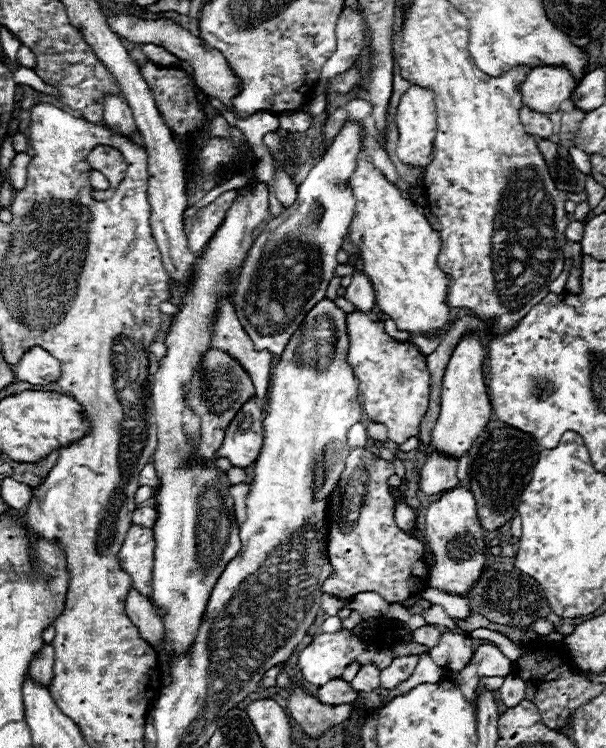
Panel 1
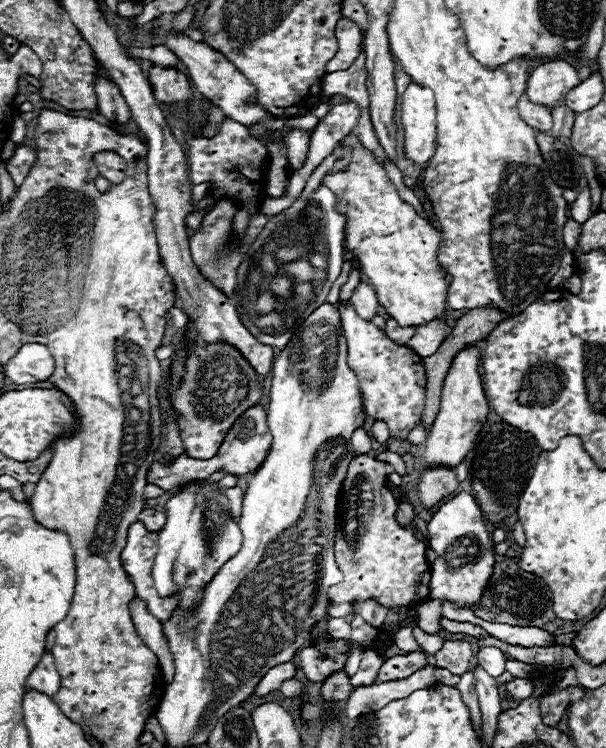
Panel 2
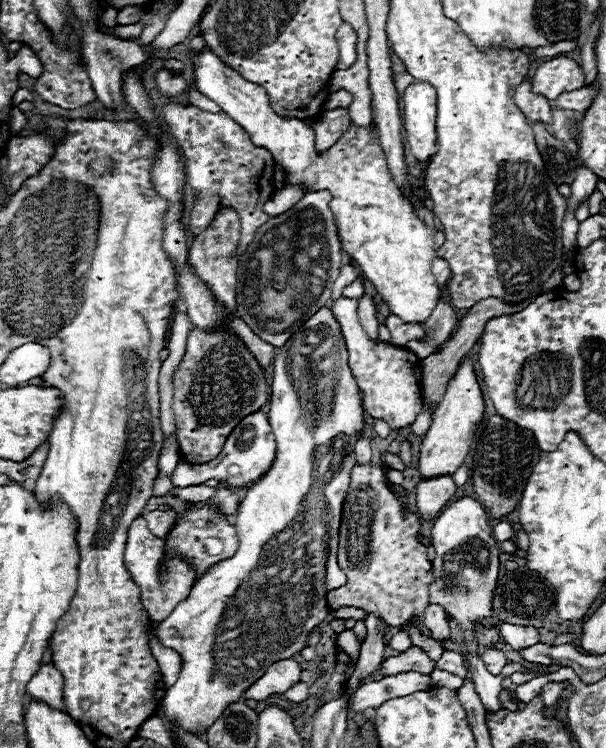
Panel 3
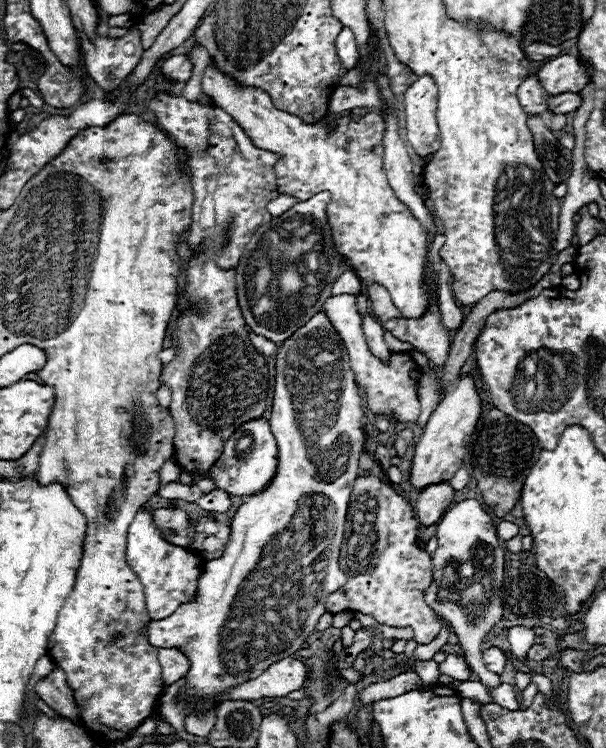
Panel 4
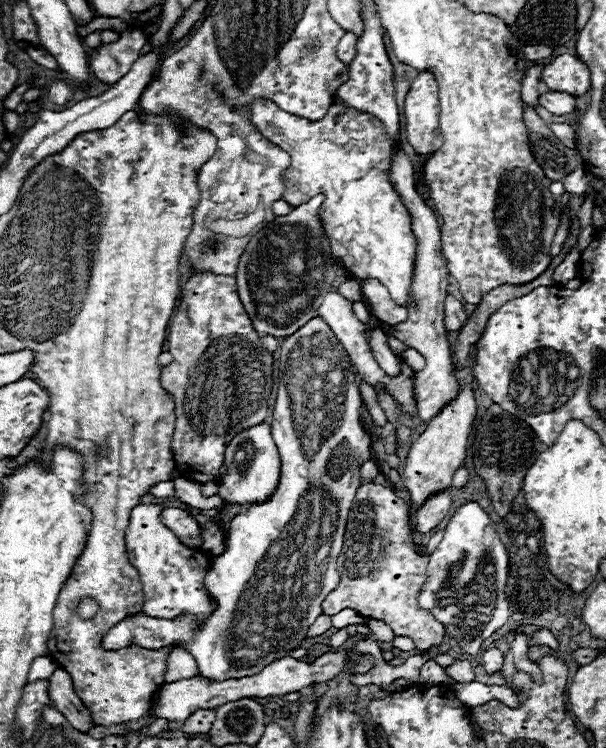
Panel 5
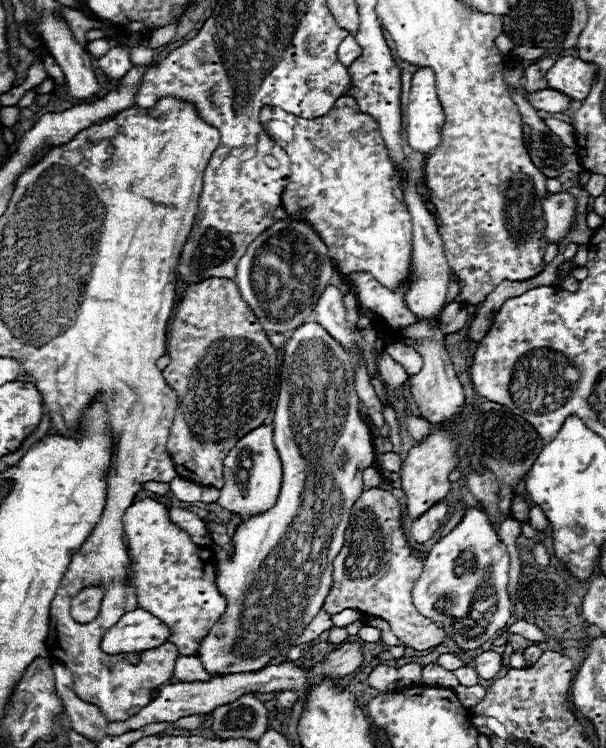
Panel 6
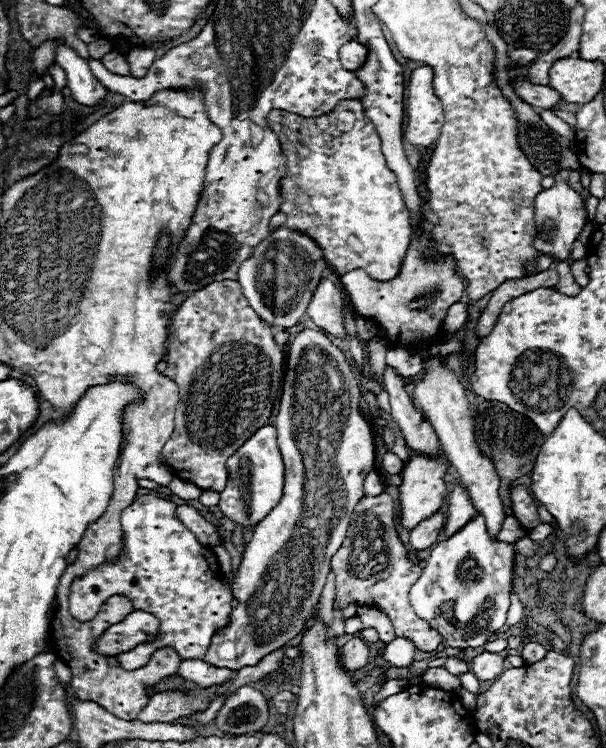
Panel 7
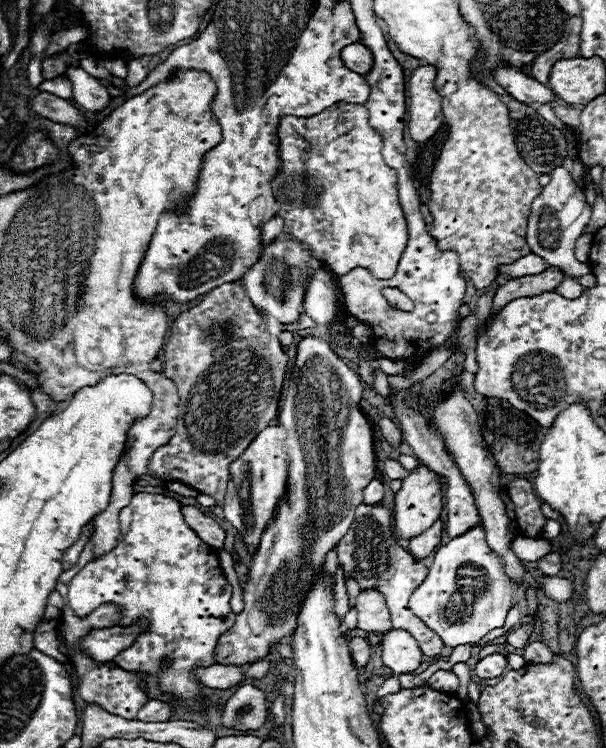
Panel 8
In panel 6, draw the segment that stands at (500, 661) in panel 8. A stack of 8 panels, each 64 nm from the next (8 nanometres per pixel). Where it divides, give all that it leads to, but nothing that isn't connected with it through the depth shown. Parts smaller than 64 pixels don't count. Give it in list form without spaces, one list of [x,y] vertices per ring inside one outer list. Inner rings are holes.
[[[494,650],[482,652],[474,658],[474,668],[480,678],[496,678],[502,670],[502,656]]]

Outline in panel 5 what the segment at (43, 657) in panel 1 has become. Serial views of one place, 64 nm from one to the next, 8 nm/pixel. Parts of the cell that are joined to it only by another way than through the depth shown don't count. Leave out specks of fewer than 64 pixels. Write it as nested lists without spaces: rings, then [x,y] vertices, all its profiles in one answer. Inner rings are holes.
[[[60,666],[50,676],[50,698],[54,702],[54,708],[66,716],[68,724],[74,730],[80,730],[80,732],[90,732],[92,730],[94,722],[92,722],[90,710],[76,696],[76,692],[72,688],[70,674]]]

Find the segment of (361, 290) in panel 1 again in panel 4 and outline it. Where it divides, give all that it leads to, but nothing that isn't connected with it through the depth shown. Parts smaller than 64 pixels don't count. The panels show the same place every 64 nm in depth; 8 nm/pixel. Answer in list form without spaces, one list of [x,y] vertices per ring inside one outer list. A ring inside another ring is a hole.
[[[366,314],[366,316],[362,318],[362,328],[364,328],[368,346],[370,346],[370,350],[374,352],[374,356],[378,356],[378,360],[388,360],[390,350],[388,350],[388,346],[386,346],[386,342],[384,342],[384,328],[380,326],[380,322],[378,322],[374,316]]]

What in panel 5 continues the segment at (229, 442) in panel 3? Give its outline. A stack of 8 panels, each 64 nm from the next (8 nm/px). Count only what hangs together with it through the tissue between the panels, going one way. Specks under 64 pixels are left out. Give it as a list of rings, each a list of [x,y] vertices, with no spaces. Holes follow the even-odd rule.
[[[258,424],[234,436],[226,448],[226,474],[218,486],[220,498],[226,504],[262,504],[266,502],[280,482],[280,456],[272,440],[270,426]]]

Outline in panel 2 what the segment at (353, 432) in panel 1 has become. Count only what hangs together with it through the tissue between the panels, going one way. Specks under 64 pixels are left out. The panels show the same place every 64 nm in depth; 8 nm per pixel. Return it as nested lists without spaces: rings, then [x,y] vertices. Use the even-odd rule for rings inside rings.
[[[358,428],[354,434],[352,434],[352,448],[356,452],[356,456],[362,456],[362,454],[368,454],[370,448],[372,448],[372,438],[370,434],[364,430],[364,428]]]

